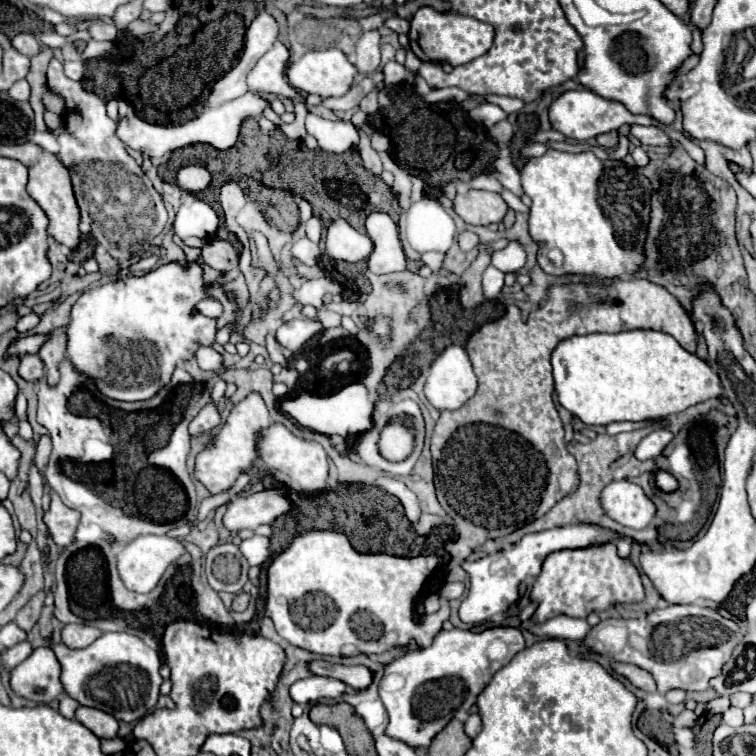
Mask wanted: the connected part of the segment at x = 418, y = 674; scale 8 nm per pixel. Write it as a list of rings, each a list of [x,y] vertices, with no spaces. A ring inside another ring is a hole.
[[[454,628],[450,632],[442,630],[434,638],[432,646],[412,650],[392,660],[384,668],[384,676],[378,686],[378,694],[390,716],[386,736],[404,742],[410,748],[428,748],[432,738],[454,718],[454,714],[458,710],[470,710],[492,676],[522,650],[524,636],[518,628],[490,628],[480,634]],[[498,638],[508,644],[508,656],[492,662],[486,656],[486,646]]]

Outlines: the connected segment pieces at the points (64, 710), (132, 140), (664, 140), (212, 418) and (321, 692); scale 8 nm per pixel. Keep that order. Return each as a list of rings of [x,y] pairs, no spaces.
[[[64,694],[64,696],[60,698],[60,708],[58,708],[58,710],[60,710],[60,714],[62,714],[64,718],[70,718],[70,720],[72,720],[78,706],[80,706],[80,704],[78,704],[74,698],[70,698],[68,694]]]
[[[246,92],[240,98],[236,98],[228,104],[222,104],[220,108],[204,110],[194,120],[188,120],[188,122],[178,124],[178,126],[148,124],[144,120],[140,120],[138,116],[128,116],[118,124],[118,136],[126,146],[130,146],[134,150],[142,150],[142,154],[150,156],[150,158],[164,156],[172,150],[178,150],[178,148],[184,148],[184,146],[190,146],[190,144],[210,144],[216,150],[226,150],[226,148],[234,146],[234,142],[238,140],[238,130],[240,130],[242,120],[248,118],[248,116],[254,116],[254,118],[260,116],[266,110],[266,106],[268,106],[266,98],[262,98],[254,92]]]
[[[632,126],[630,132],[642,144],[648,144],[648,146],[670,146],[672,144],[668,134],[664,130],[660,130],[658,126]]]
[[[210,400],[190,422],[190,434],[198,436],[202,432],[210,432],[212,428],[216,428],[220,424],[220,412],[214,404],[214,400]]]
[[[308,676],[304,680],[298,680],[290,686],[290,698],[296,704],[310,704],[318,698],[338,698],[346,692],[346,684],[334,678],[322,678],[322,676]]]

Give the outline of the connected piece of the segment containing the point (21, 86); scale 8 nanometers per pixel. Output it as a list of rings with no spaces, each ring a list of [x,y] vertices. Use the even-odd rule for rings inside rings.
[[[18,80],[18,82],[8,90],[8,94],[10,94],[14,100],[20,100],[20,102],[28,100],[28,98],[30,98],[30,84],[28,84],[28,80]]]

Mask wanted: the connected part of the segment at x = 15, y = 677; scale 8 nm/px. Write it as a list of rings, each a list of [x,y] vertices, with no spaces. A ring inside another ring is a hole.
[[[36,648],[28,660],[20,662],[10,676],[10,686],[22,698],[38,704],[48,704],[64,692],[60,682],[60,662],[48,648]]]

